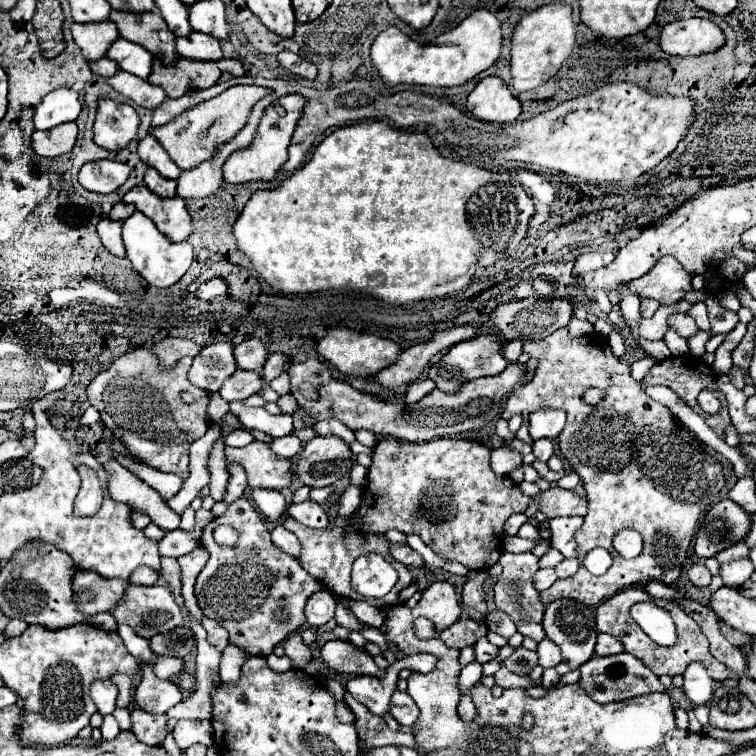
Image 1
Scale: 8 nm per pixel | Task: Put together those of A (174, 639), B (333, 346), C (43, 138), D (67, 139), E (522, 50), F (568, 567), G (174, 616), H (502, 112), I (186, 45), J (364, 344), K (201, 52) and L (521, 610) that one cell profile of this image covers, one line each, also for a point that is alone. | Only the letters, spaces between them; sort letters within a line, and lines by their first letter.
A
B J
C D
E
F
G
H
I K
L

